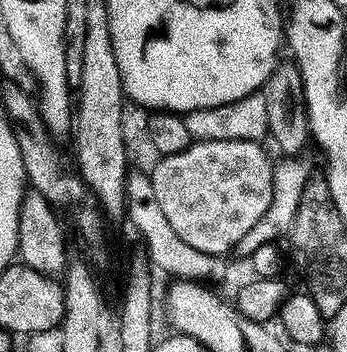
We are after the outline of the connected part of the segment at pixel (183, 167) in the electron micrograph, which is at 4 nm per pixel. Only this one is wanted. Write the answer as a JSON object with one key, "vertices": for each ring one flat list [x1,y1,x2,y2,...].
{"vertices":[[254,140,198,141,183,154,162,157,157,162,149,190,155,193,164,215,185,244,205,254,226,257,229,253,232,255,241,240,263,220,272,206,276,169,263,147,262,143]]}

